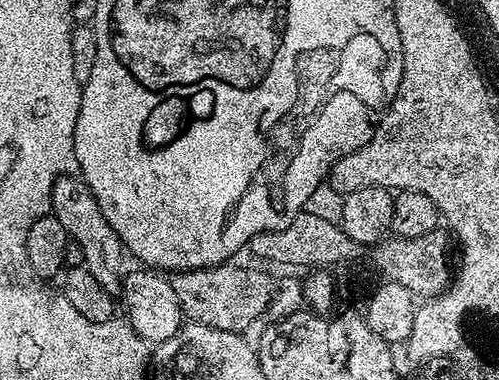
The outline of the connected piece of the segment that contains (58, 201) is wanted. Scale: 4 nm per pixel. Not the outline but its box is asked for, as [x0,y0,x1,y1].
[50,175,124,295]

